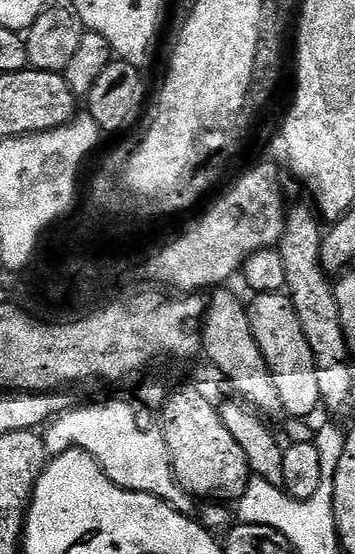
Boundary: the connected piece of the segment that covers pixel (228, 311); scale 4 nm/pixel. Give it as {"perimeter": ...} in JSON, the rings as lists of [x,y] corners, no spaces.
{"perimeter":[[[229,288],[214,289],[213,299],[210,297],[207,302],[201,331],[204,357],[209,357],[210,364],[252,407],[267,416],[277,413],[280,415],[284,411],[283,400],[279,400],[279,388],[275,388],[275,380],[267,368],[267,360],[263,360],[259,344],[255,344],[246,303],[241,303],[231,291],[225,289]]]}

